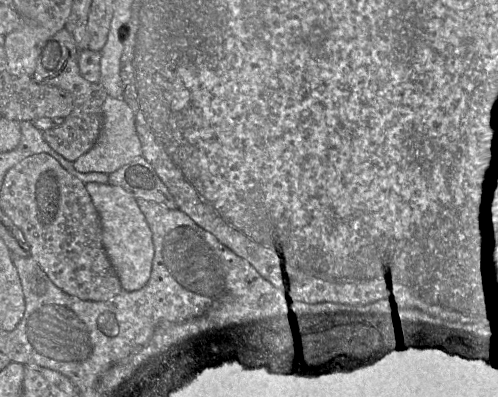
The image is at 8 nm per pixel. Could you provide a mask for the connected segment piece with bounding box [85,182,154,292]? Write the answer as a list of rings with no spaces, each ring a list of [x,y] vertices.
[[[87,183],[87,192],[98,213],[102,245],[125,291],[140,290],[149,280],[154,246],[151,230],[136,199],[120,186],[109,183]]]

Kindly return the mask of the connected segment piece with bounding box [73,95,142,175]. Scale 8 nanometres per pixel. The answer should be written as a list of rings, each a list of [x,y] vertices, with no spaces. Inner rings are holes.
[[[108,95],[103,104],[103,124],[99,138],[88,152],[73,162],[75,169],[82,173],[100,172],[109,175],[140,156],[142,147],[136,130],[135,113],[122,98]]]

